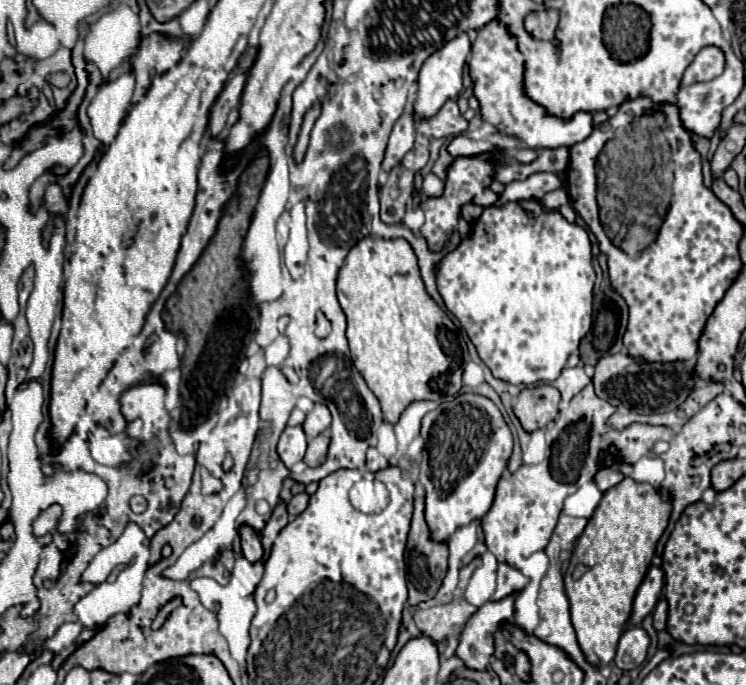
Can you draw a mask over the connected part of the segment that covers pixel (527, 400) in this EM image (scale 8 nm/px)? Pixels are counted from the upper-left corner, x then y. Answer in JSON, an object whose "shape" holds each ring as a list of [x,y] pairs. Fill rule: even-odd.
{"shape":[[[523,389],[523,391],[519,393],[519,399],[517,399],[513,411],[515,411],[517,419],[521,421],[523,429],[529,431],[529,433],[537,429],[537,421],[535,421],[533,409],[535,409],[535,401],[533,401],[533,393],[531,393],[531,389]]]}

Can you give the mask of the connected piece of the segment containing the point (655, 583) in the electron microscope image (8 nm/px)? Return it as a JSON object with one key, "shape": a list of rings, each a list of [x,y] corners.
{"shape":[[[651,565],[647,577],[643,579],[637,595],[635,595],[635,601],[633,601],[633,613],[631,613],[631,619],[629,623],[641,623],[645,615],[649,615],[661,593],[663,593],[663,585],[665,585],[665,575],[663,575],[663,569],[657,567],[657,565]]]}

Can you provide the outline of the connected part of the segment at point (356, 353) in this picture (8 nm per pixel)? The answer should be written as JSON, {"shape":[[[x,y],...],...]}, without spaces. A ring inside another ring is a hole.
{"shape":[[[363,237],[339,269],[337,299],[347,315],[353,365],[379,399],[389,423],[397,423],[411,401],[445,401],[459,393],[467,345],[423,289],[415,251],[407,241]]]}

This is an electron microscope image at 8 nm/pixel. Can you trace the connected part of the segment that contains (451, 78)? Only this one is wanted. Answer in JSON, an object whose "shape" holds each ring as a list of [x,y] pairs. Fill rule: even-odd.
{"shape":[[[467,33],[457,35],[455,39],[447,41],[439,51],[435,51],[433,55],[427,57],[427,61],[423,63],[421,71],[419,71],[419,93],[417,93],[417,101],[415,101],[415,115],[417,117],[431,117],[435,115],[443,103],[447,99],[457,99],[459,91],[463,89],[463,67],[465,67],[465,59],[471,51],[471,41]]]}

